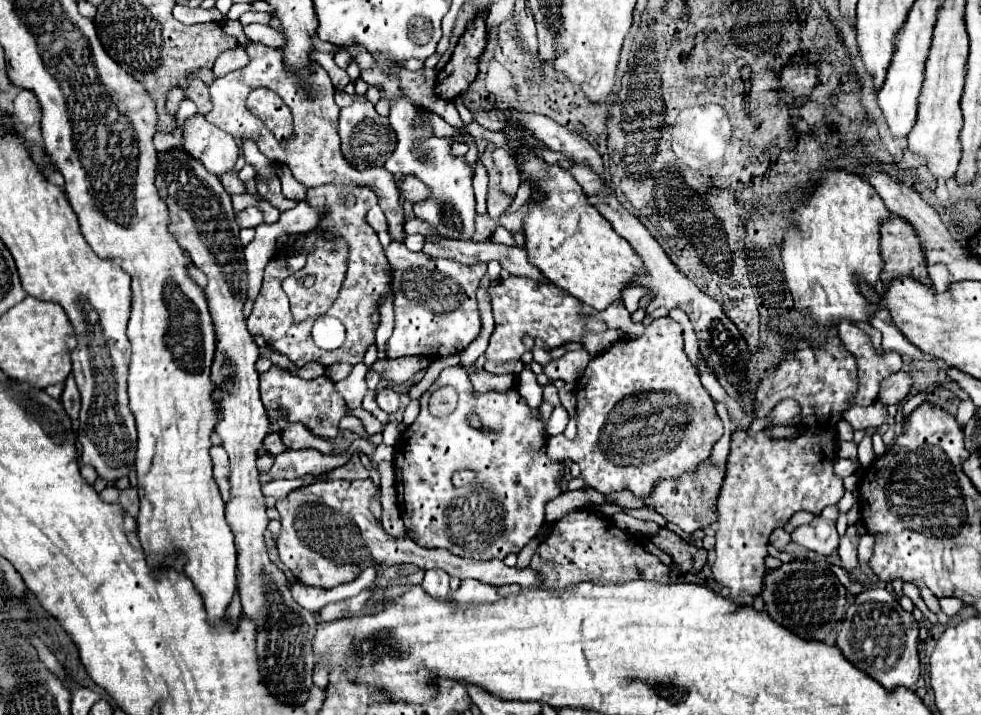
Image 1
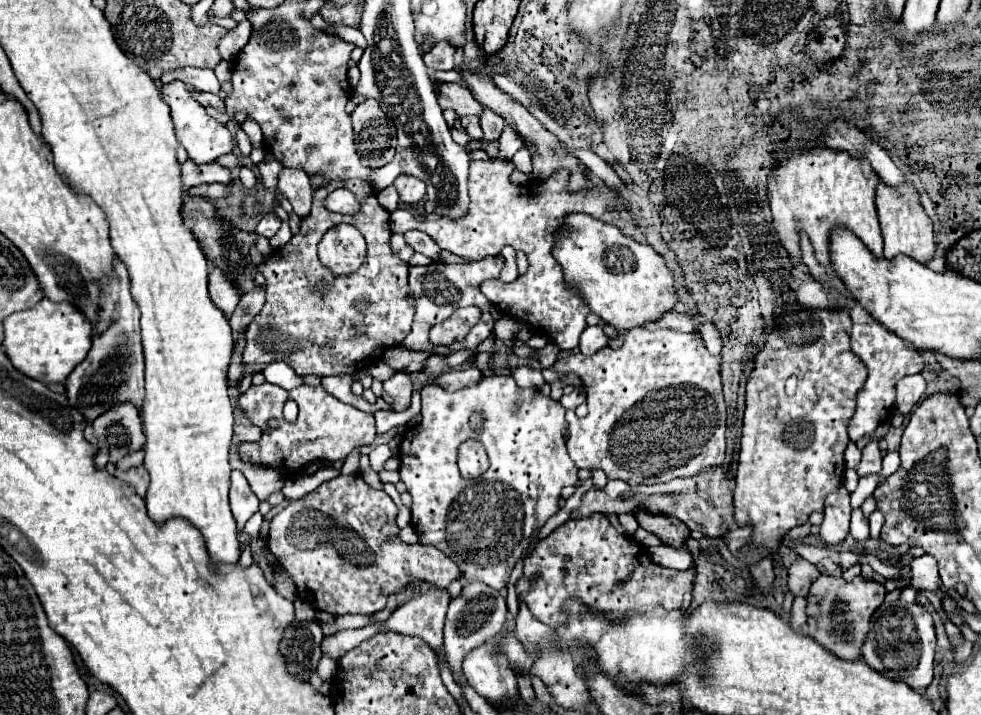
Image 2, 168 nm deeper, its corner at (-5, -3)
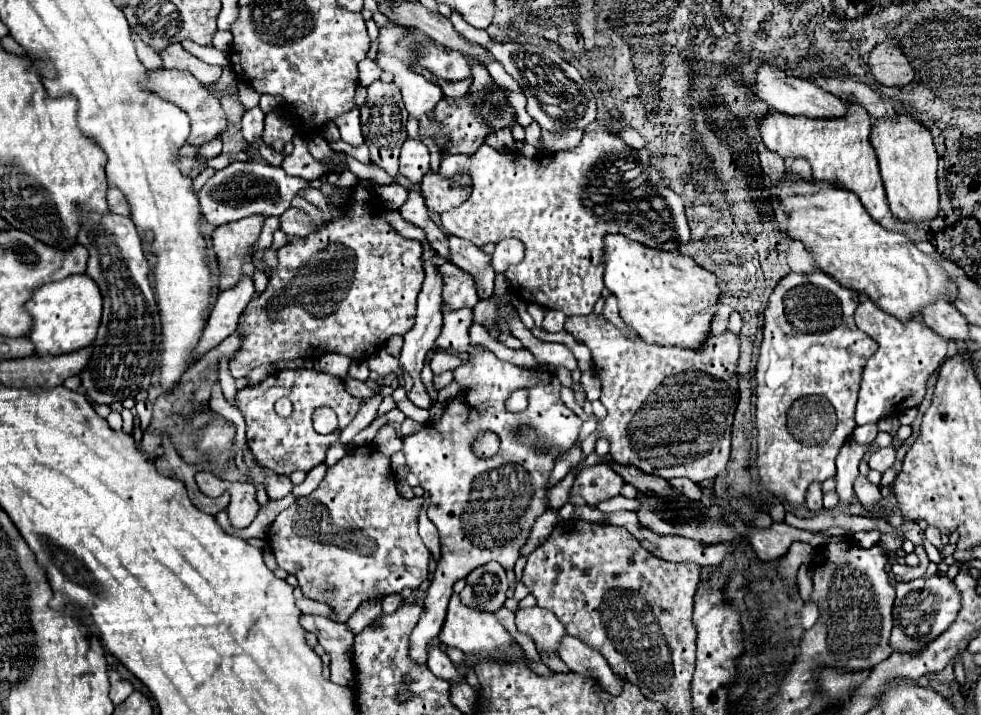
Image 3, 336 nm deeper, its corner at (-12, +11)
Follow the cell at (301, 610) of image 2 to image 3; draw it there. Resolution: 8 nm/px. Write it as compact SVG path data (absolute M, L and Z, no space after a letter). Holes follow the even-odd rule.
M301 615L301 625L305 631L317 635L319 645L331 657L331 681L339 685L349 685L353 677L351 649L353 649L353 631L347 623L317 615Z

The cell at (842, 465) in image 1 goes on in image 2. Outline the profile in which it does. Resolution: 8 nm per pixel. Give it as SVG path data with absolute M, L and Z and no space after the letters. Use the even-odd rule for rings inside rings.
M850 441L848 447L846 447L846 467L856 469L858 463L860 463L860 449L856 447L856 443Z

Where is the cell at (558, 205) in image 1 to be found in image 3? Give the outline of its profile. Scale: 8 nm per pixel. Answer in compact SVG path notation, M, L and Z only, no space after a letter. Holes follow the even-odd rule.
M607 233L603 237L605 243L605 287L619 299L619 315L629 323L635 331L639 331L643 341L659 343L659 345L679 345L685 349L701 347L701 341L709 335L711 319L717 311L717 297L721 289L717 287L717 279L713 273L699 267L689 255L681 255L679 251L663 251L649 249L647 245L639 245L629 241L621 233Z

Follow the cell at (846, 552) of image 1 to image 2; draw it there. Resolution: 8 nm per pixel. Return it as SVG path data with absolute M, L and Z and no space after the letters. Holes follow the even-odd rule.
M852 509L852 521L850 521L850 535L858 545L864 545L868 539L868 519L864 517L862 509Z

